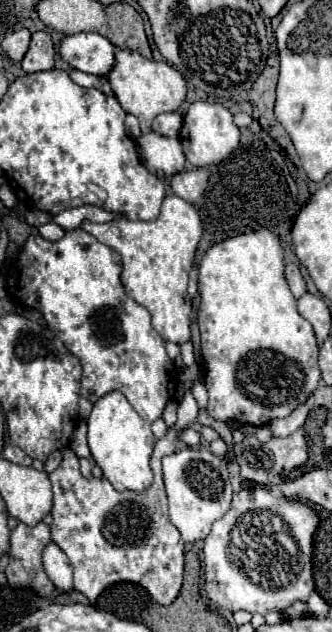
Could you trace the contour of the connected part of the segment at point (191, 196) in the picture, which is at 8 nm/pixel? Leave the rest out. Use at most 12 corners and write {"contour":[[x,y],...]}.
{"contour":[[203,168],[179,172],[171,178],[171,192],[197,202],[207,188]]}

